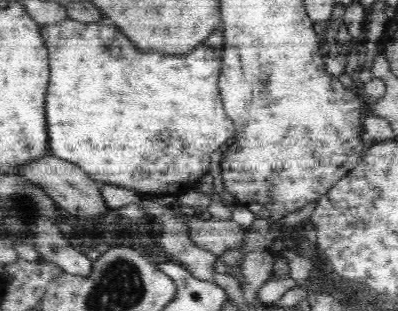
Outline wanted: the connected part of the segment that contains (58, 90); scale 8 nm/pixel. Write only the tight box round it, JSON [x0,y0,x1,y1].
[40,19,236,197]

